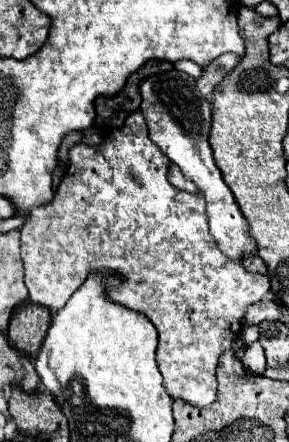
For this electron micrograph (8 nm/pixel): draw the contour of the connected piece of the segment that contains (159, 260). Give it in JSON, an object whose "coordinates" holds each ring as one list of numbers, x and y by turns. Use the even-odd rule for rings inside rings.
{"coordinates":[[133,112,127,116,125,124,121,128,115,128,101,144,97,146,85,146,85,144,77,144,71,148,69,152,71,158,71,166,69,172,65,174,63,182,59,184,59,190,55,194,55,198,47,204,47,206,39,206,33,208,27,216,25,226,21,228,21,256,23,256,23,264,25,264,25,284,29,288,29,298,33,302,39,302,47,308,51,308,51,314,55,314,57,310,63,308,63,304,69,300,71,292,75,292,85,278,89,276,89,272,99,270,99,268,113,268,121,278,121,286,109,290,109,298,131,308,137,310,141,314,145,314,159,330,159,346,157,346,157,364,159,370,163,374,163,382,167,392,171,394,171,398,183,398,189,404,197,404,197,406,209,406,215,400,217,394,217,378,215,378,215,368,219,362,219,356,229,348,229,344,237,338,237,334,241,332,241,318,247,310,249,304,259,302,261,298,265,298,271,290,271,280,267,276,261,274,251,274,247,272,241,264,231,262,219,248,217,242,213,240,213,236,209,234,209,226,207,226,207,216,205,216,205,198,197,196,197,194,189,194,185,190,175,188,173,184,169,184,167,180,167,168,169,168,169,158,159,150,157,144,153,144,149,140,147,134,147,124,141,112]]}

